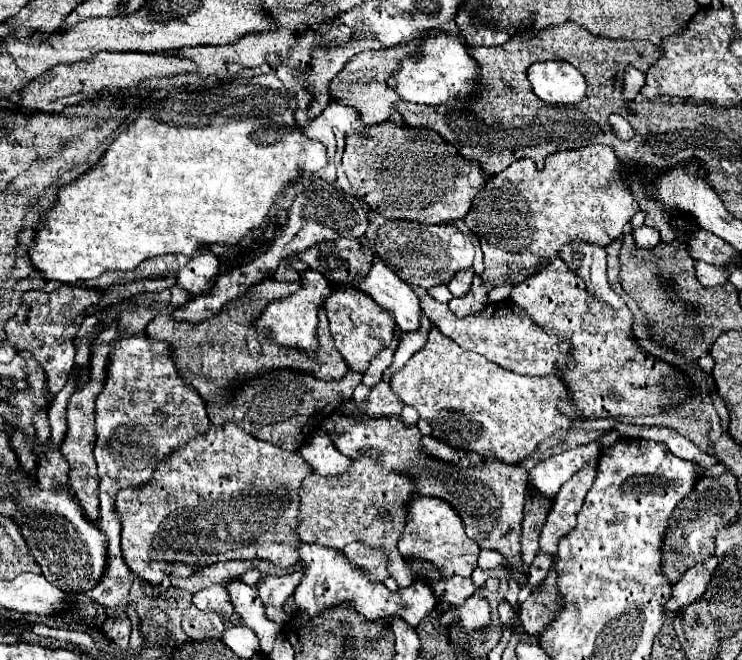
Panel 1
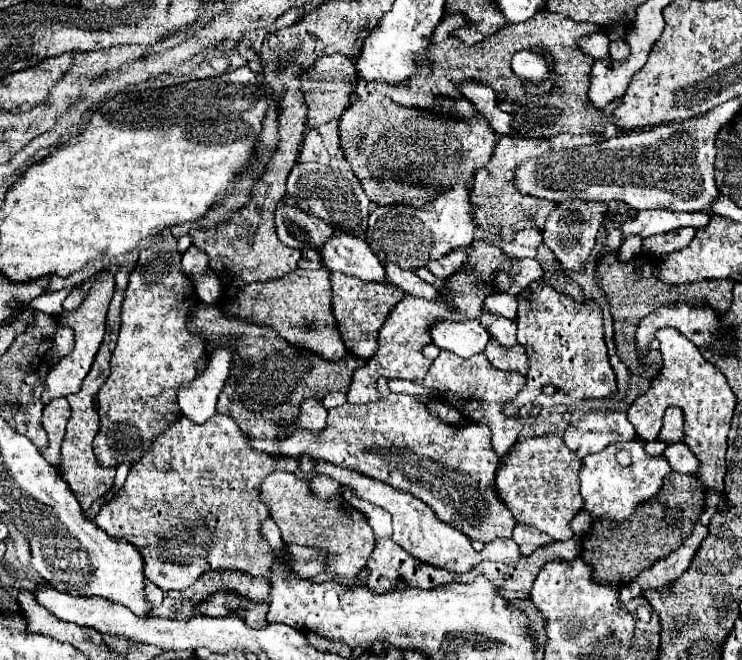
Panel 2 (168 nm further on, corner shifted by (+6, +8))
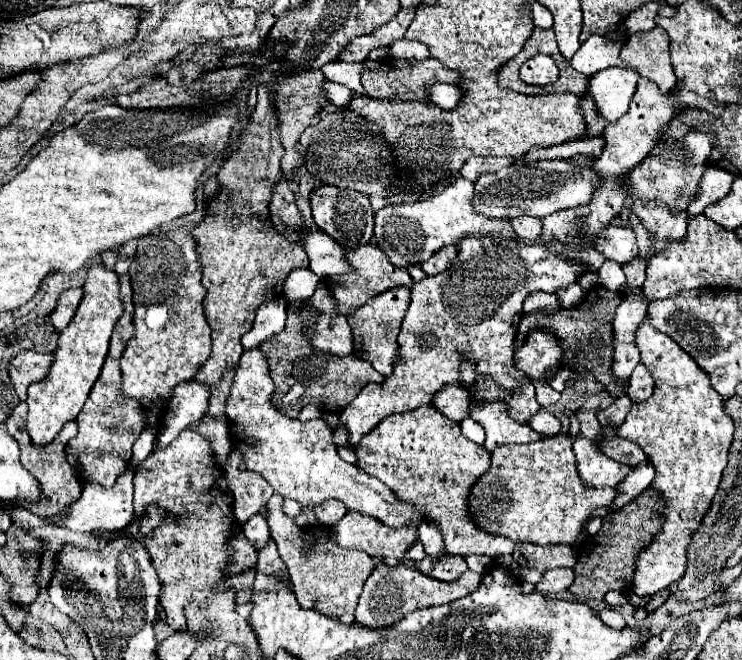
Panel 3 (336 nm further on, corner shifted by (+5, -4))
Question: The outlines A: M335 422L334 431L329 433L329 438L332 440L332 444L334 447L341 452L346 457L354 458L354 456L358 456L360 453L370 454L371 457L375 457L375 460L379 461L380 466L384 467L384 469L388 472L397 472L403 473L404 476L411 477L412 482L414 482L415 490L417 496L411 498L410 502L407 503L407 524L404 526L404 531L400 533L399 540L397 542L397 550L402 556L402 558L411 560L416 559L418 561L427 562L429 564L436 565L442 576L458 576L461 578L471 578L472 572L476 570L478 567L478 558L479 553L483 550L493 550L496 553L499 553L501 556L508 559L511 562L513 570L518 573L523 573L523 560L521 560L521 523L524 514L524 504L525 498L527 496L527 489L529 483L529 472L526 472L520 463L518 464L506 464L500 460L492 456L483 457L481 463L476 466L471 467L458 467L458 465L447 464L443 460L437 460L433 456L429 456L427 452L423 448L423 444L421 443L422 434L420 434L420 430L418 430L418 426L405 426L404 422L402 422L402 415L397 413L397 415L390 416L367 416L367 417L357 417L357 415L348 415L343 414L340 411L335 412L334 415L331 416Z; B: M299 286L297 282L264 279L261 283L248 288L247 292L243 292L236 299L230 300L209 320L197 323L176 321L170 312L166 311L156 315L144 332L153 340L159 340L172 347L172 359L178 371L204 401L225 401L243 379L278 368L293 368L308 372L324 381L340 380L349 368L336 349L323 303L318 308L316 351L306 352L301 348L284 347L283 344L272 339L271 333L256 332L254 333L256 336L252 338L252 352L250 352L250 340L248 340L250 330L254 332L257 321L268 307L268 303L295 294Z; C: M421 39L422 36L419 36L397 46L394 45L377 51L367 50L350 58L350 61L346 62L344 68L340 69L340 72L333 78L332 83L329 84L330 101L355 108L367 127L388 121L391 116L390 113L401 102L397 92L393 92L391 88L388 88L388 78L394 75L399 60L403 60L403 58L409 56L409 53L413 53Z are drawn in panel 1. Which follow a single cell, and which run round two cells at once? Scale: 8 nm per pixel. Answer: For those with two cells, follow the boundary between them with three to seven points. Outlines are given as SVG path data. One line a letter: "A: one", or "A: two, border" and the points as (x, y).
A: two, border (417, 494), (437, 496), (446, 501), (458, 514), (463, 525), (463, 531), (481, 550)
B: one
C: one

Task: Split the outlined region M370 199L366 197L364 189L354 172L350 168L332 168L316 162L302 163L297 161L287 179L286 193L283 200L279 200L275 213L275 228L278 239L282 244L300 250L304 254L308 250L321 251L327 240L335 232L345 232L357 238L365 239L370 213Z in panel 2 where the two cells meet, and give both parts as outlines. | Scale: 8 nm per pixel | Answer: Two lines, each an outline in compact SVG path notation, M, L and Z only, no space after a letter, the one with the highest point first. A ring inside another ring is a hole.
M297 161L287 179L283 203L291 207L300 207L308 215L314 215L330 224L335 232L345 232L357 238L365 239L370 213L370 199L354 172L350 168L332 168L316 162Z
M279 200L275 213L275 228L282 244L300 250L304 254L308 250L321 251L327 240L335 231L330 224L308 215L300 207L291 207Z

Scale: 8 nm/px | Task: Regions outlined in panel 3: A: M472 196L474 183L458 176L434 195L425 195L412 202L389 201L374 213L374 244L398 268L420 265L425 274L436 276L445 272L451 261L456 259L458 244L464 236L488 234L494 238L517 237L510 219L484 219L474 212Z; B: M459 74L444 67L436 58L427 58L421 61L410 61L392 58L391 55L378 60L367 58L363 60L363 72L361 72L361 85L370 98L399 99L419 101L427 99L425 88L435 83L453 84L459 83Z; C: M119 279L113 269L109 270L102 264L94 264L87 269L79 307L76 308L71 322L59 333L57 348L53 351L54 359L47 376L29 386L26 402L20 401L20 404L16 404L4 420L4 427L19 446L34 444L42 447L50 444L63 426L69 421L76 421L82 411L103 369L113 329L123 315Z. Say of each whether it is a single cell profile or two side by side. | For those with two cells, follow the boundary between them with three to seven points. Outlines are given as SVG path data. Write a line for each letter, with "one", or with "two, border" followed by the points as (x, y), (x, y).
A: two, border (457, 245), (454, 243), (443, 245), (420, 265)
B: one
C: two, border (26, 402), (27, 410), (24, 425), (31, 444)

